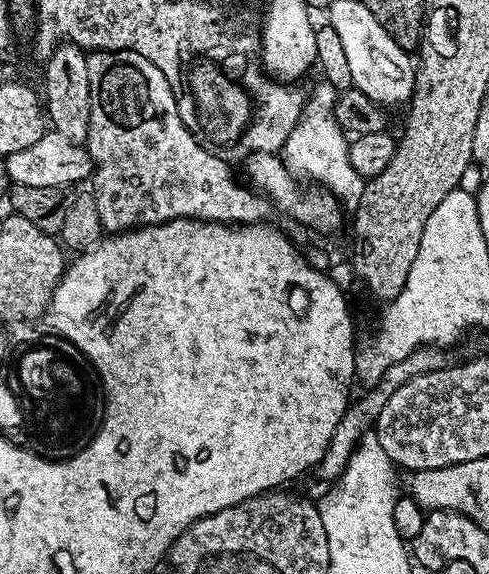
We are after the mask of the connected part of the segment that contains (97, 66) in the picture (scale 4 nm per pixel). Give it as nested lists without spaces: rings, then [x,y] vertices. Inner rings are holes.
[[[95,49],[88,54],[87,64],[89,65],[89,105],[91,112],[89,113],[89,133],[87,134],[86,148],[91,154],[93,162],[93,184],[95,183],[93,194],[97,201],[97,214],[101,217],[104,232],[134,231],[136,227],[149,227],[152,223],[168,223],[174,219],[204,219],[206,223],[234,223],[236,225],[262,223],[270,220],[271,211],[273,212],[271,200],[250,186],[239,187],[234,173],[231,172],[234,171],[232,164],[226,163],[221,157],[217,157],[213,153],[209,153],[195,140],[193,133],[189,133],[189,129],[185,129],[185,125],[177,113],[177,101],[173,97],[173,89],[169,85],[169,81],[165,81],[165,73],[161,73],[161,69],[157,69],[157,65],[153,65],[153,61],[141,57],[141,53],[136,51],[101,51]]]

